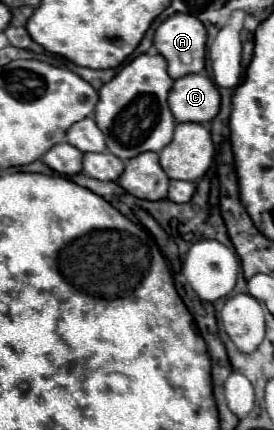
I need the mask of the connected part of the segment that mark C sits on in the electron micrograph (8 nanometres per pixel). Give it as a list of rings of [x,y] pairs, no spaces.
[[[201,73],[181,77],[169,93],[169,109],[177,123],[209,123],[219,113],[219,91]]]

